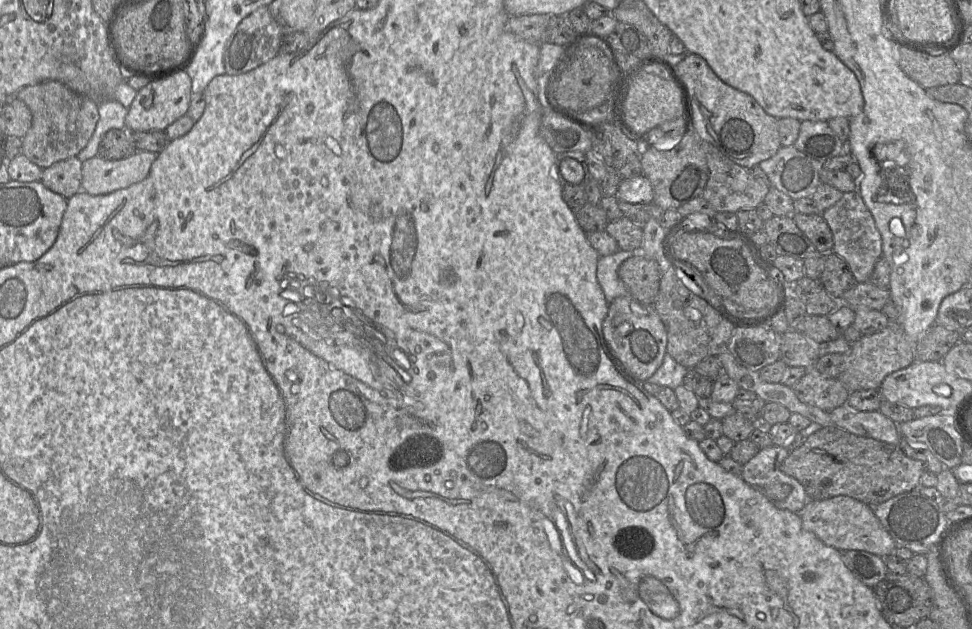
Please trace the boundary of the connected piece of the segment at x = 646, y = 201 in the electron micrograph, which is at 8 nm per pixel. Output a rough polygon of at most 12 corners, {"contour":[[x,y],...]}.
{"contour":[[643,175],[623,179],[614,195],[633,213],[653,202]]}

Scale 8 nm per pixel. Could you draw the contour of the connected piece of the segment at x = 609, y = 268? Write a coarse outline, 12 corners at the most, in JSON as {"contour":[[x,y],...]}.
{"contour":[[639,247],[599,257],[596,276],[608,304],[628,295],[620,264],[642,255]]}

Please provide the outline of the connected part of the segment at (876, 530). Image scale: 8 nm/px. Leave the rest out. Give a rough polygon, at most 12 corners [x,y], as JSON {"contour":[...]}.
{"contour":[[840,495],[809,502],[803,528],[839,551],[886,557],[896,543],[873,507]]}

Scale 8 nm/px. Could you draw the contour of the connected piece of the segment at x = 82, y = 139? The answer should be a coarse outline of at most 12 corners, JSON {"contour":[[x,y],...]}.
{"contour":[[60,81],[18,90],[31,110],[22,154],[41,168],[77,156],[98,103]]}

